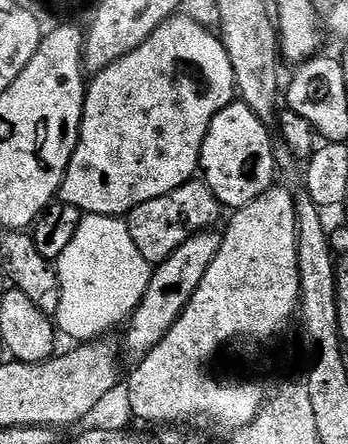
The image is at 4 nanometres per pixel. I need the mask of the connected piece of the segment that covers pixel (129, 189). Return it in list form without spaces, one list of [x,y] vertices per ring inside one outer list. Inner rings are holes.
[[[172,17],[166,23],[163,23],[155,32],[152,33],[151,36],[148,37],[148,40],[145,41],[143,45],[141,45],[137,49],[133,49],[130,54],[130,58],[122,58],[121,60],[117,60],[115,62],[108,62],[103,72],[100,73],[99,76],[96,77],[95,80],[90,80],[87,96],[83,99],[83,123],[79,126],[79,143],[75,147],[75,152],[73,153],[73,157],[71,158],[71,163],[67,167],[67,175],[63,178],[63,186],[61,188],[61,199],[64,199],[66,206],[68,208],[74,208],[79,213],[82,213],[84,216],[88,215],[109,215],[112,217],[127,217],[135,207],[141,206],[146,202],[153,201],[155,198],[164,198],[165,196],[173,193],[175,190],[181,189],[186,185],[191,179],[196,178],[200,174],[199,167],[199,158],[201,157],[202,151],[202,143],[205,141],[206,133],[209,132],[210,123],[213,121],[214,117],[216,117],[217,113],[221,112],[225,109],[226,106],[230,105],[237,99],[236,89],[235,89],[235,81],[234,81],[234,71],[233,65],[230,64],[229,54],[225,51],[225,45],[222,44],[220,36],[216,34],[214,30],[206,31],[205,28],[202,27],[199,23],[194,23],[191,19],[179,19],[181,17]]]

